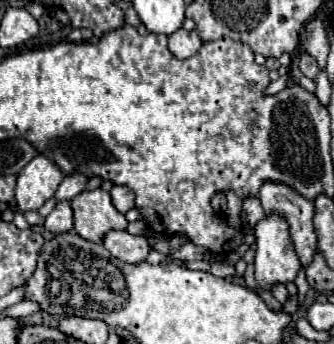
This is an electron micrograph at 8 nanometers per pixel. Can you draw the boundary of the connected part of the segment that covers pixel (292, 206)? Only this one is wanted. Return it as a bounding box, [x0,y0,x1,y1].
[259,182,317,266]

